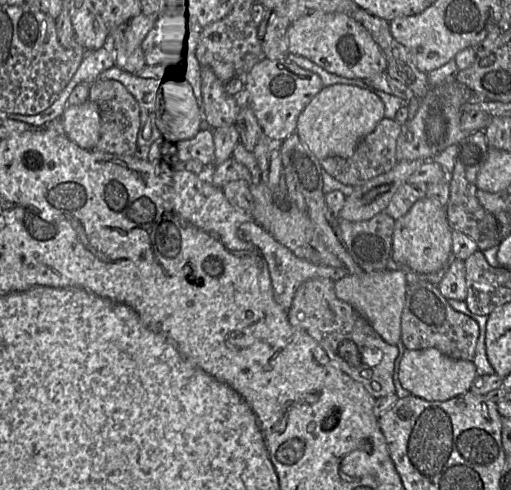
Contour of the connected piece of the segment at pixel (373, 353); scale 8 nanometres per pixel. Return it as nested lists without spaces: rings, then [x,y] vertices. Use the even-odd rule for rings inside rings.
[[[328,278],[305,281],[297,289],[288,309],[289,322],[307,332],[325,350],[333,363],[353,380],[361,383],[374,398],[396,395],[395,364],[405,348],[398,348],[384,341],[364,317],[350,304],[340,300],[335,294],[335,282]],[[344,340],[352,341],[356,345],[361,356],[360,366],[349,366],[337,356],[338,345]]]

